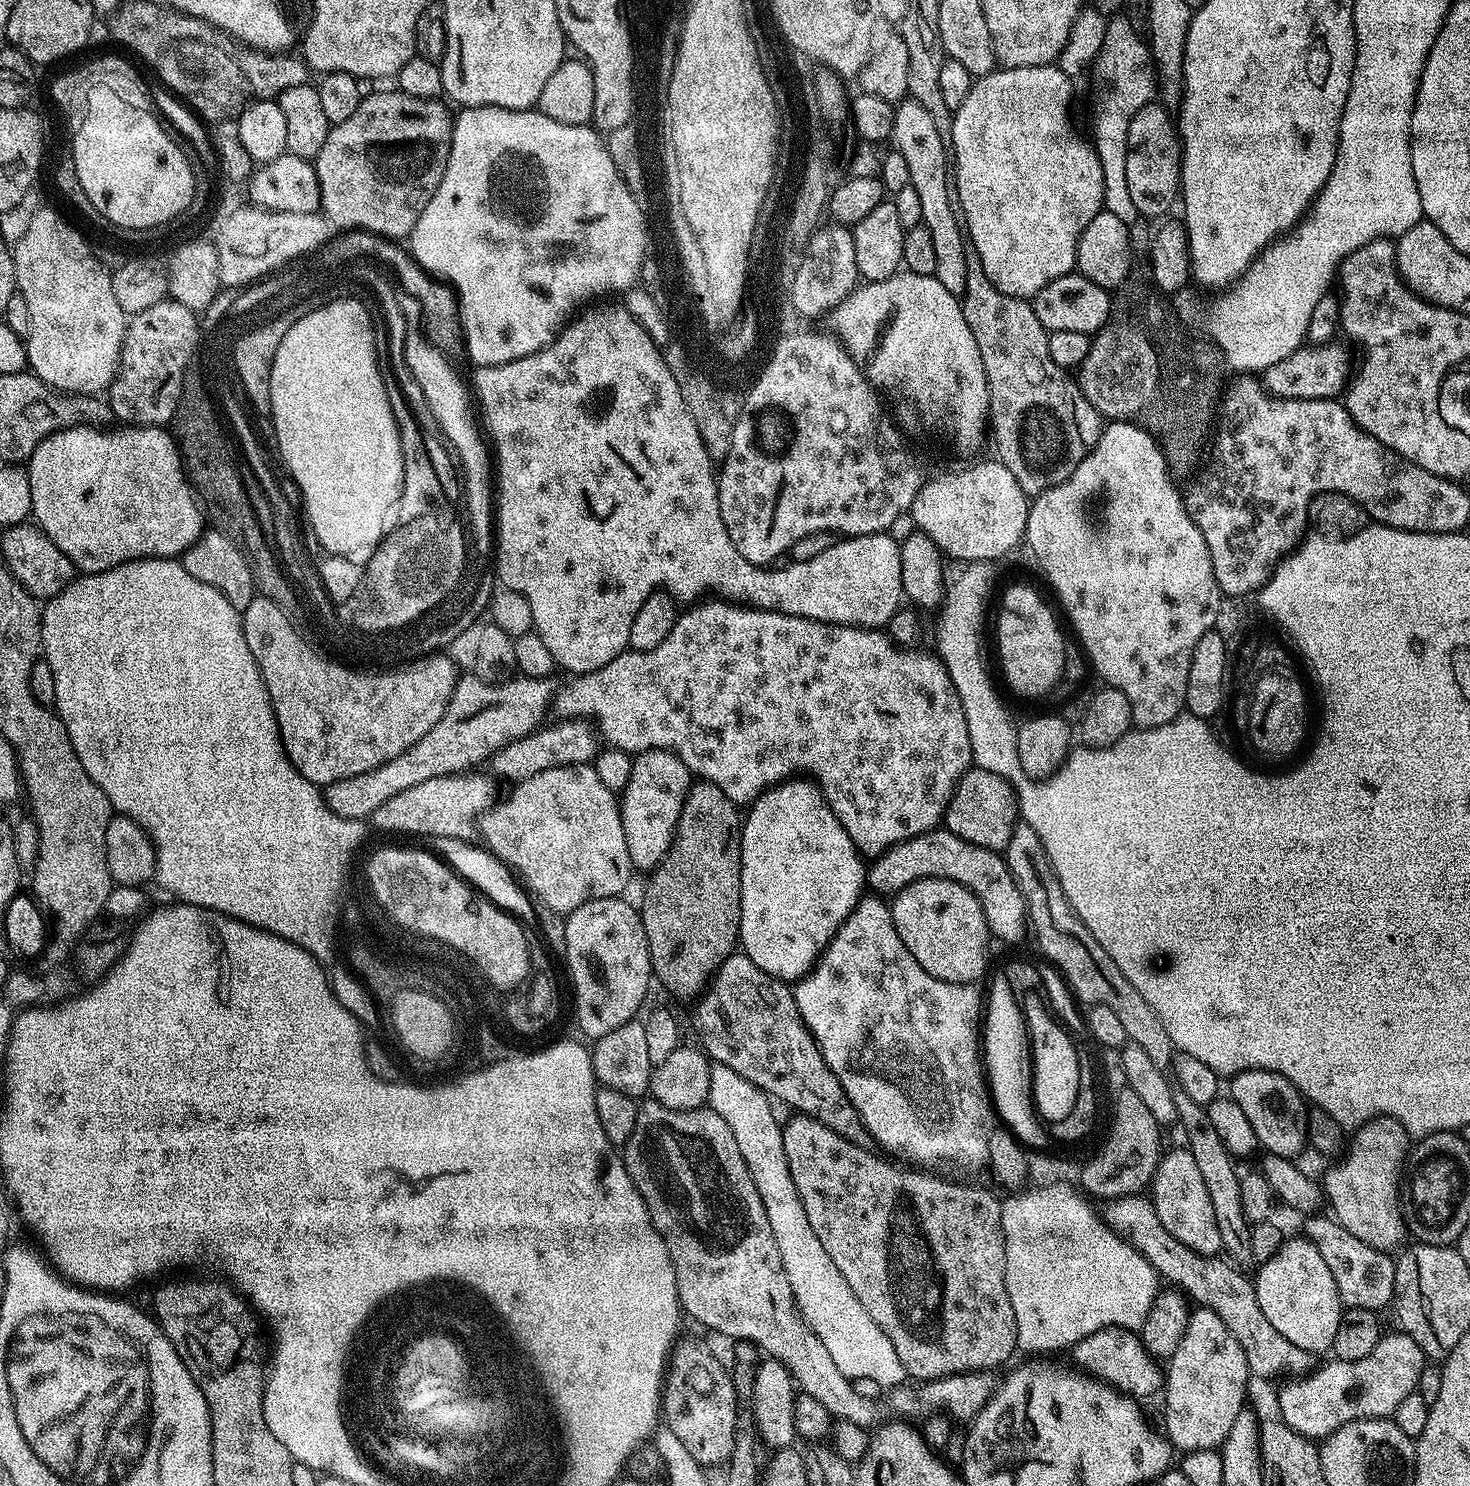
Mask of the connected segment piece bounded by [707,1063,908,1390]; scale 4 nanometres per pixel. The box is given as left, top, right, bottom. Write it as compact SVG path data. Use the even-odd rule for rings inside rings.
M713 1063L707 1105L734 1133L734 1142L742 1153L743 1161L746 1162L750 1176L754 1179L755 1189L758 1190L759 1197L762 1199L763 1209L767 1212L774 1240L778 1244L779 1256L783 1260L783 1269L786 1270L787 1281L790 1282L792 1296L796 1300L796 1307L800 1309L804 1319L809 1321L812 1332L837 1363L838 1370L848 1379L854 1381L858 1378L871 1378L886 1390L899 1387L908 1375L905 1366L898 1359L898 1354L895 1353L894 1346L891 1345L890 1338L887 1338L870 1314L867 1314L866 1308L862 1306L862 1302L858 1301L858 1296L854 1294L854 1290L850 1289L850 1284L839 1273L838 1266L831 1261L830 1254L823 1249L822 1242L819 1242L818 1236L810 1227L806 1210L803 1209L801 1199L798 1198L797 1187L794 1186L794 1180L790 1177L788 1159L785 1156L781 1136L783 1129L779 1119L776 1120L770 1103L772 1102L767 1093L754 1086L744 1076L725 1064Z

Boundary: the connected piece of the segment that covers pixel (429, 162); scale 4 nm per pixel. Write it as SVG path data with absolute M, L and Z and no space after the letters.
M375 90L361 99L358 110L354 110L346 122L331 125L314 163L320 183L319 211L333 229L361 228L396 242L401 239L399 236L411 237L422 210L426 210L426 202L434 198L434 190L438 190L438 182L442 182L442 174L446 174L454 116L451 111L448 113L449 105L440 100L410 98L410 94L391 91Z

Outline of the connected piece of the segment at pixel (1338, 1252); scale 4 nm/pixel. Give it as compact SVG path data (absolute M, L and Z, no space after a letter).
M1309 1215L1302 1232L1310 1242L1314 1242L1314 1246L1318 1246L1318 1254L1322 1254L1326 1266L1330 1266L1341 1304L1348 1308L1365 1308L1375 1313L1379 1313L1380 1308L1387 1304L1389 1307L1394 1300L1395 1259L1385 1249L1370 1246L1362 1242L1362 1238L1354 1238L1354 1234L1350 1234L1350 1230L1342 1227L1331 1215L1320 1215Z

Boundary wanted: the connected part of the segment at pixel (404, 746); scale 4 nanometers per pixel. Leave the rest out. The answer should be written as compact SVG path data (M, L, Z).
M256 600L253 608L246 606L242 619L246 646L250 646L250 654L254 654L254 662L258 662L258 670L270 694L284 752L311 784L326 786L342 778L354 778L354 774L366 774L366 770L374 770L390 762L390 758L398 758L398 754L410 750L422 734L434 727L452 700L458 671L446 654L415 660L396 676L352 676L352 672L340 672L340 668L332 664L320 664L318 657L312 656L300 643L290 622L266 606L265 600Z

